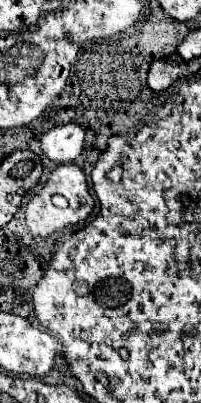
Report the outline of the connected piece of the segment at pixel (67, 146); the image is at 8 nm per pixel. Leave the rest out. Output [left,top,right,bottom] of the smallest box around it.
[41,123,85,163]

